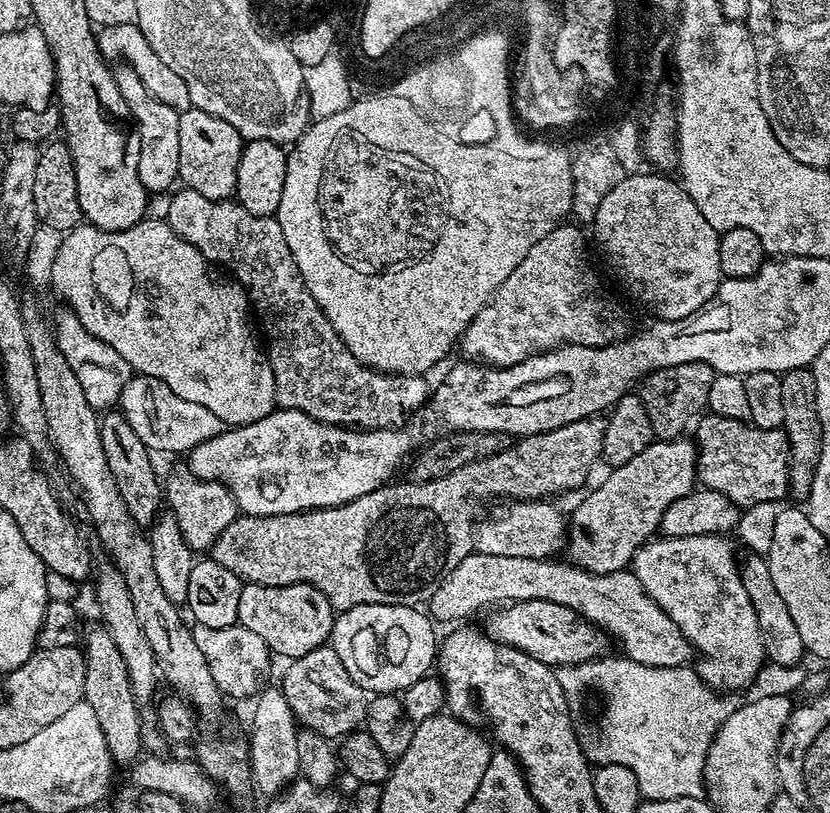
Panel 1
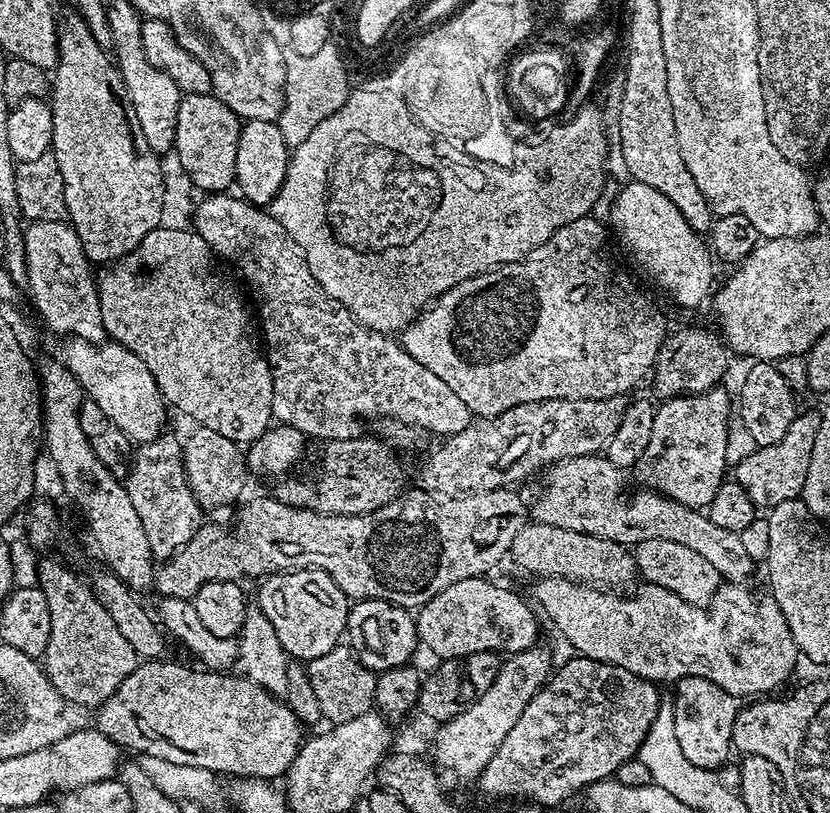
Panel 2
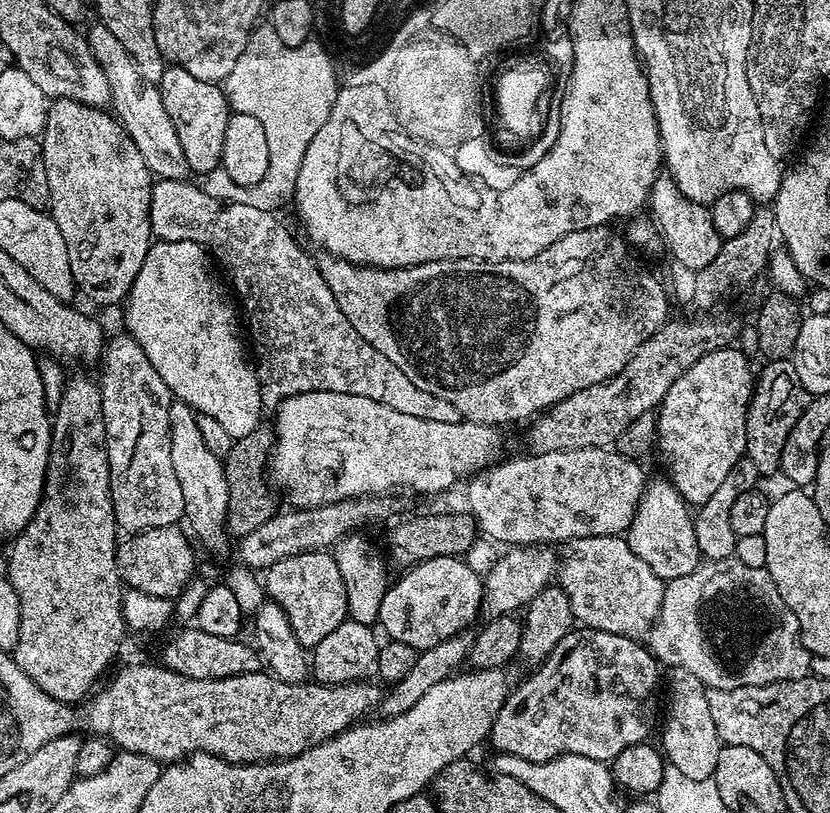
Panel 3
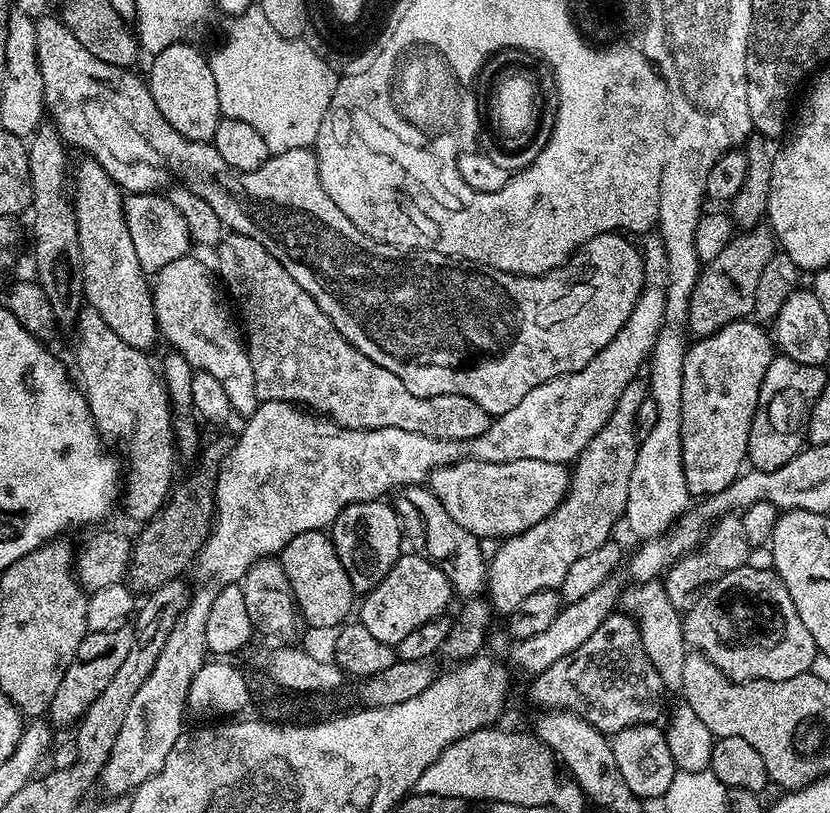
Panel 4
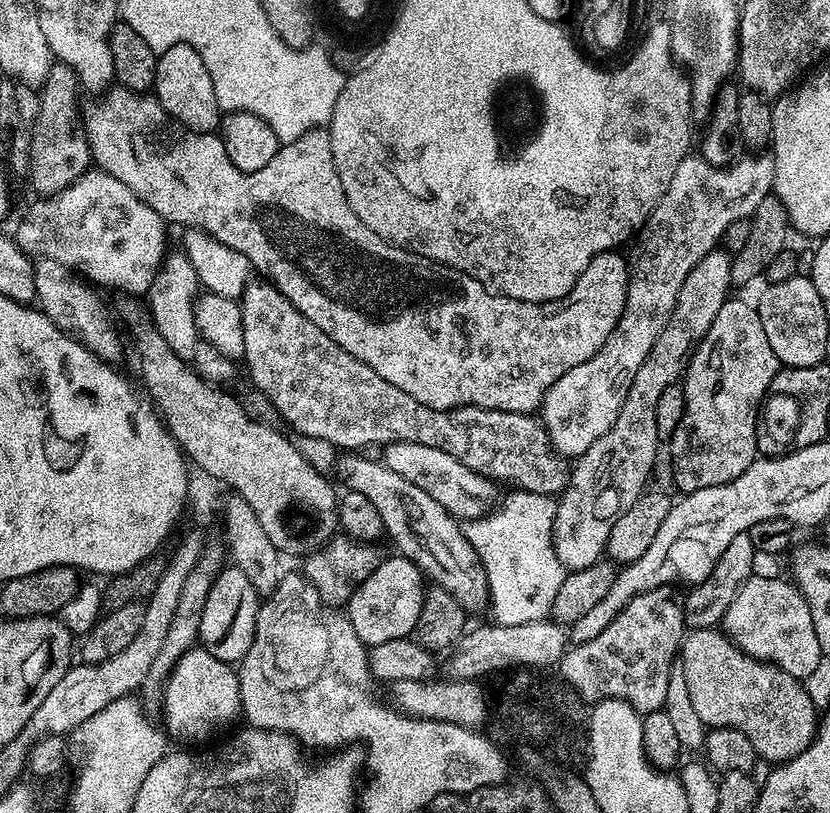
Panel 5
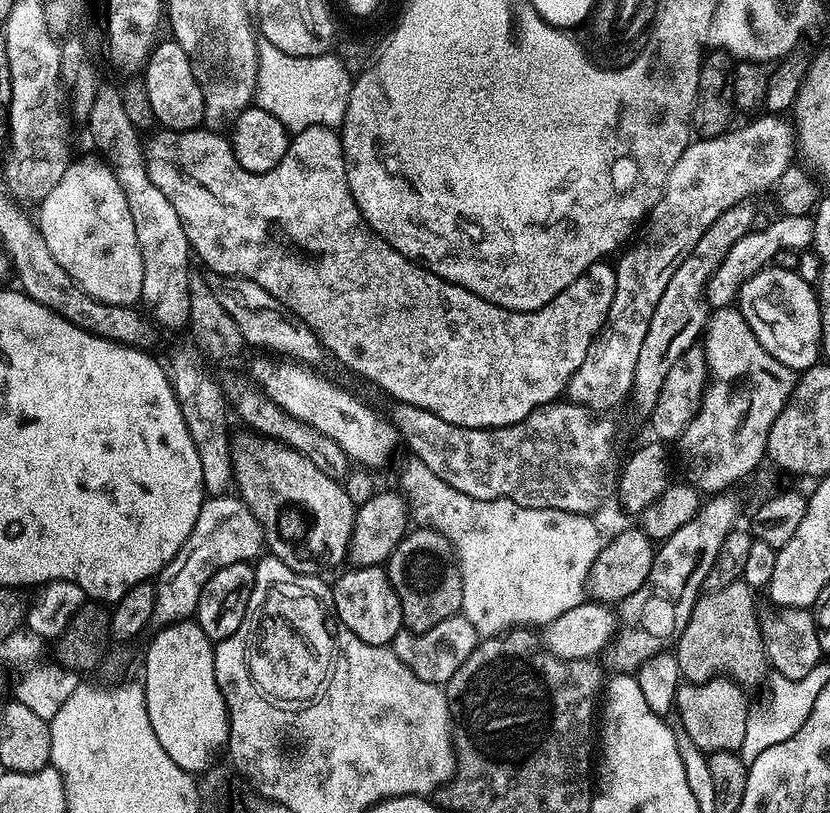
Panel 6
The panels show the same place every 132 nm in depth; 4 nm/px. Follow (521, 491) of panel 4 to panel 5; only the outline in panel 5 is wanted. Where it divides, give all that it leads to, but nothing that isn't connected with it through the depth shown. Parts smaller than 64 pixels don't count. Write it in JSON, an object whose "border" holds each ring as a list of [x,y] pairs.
{"border":[[[395,440],[392,444],[383,445],[382,452],[384,452],[382,462],[387,468],[394,470],[394,474],[402,474],[406,482],[414,482],[414,486],[426,490],[426,494],[430,494],[430,498],[434,498],[438,506],[442,506],[449,515],[461,521],[467,522],[483,516],[493,507],[497,499],[498,488],[493,481],[462,466],[462,462],[458,462],[456,458],[434,446],[422,446],[418,442]]]}

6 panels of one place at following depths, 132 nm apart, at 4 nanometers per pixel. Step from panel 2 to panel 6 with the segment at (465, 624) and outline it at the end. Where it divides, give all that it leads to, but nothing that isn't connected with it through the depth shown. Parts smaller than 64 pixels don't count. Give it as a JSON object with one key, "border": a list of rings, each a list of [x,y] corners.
{"border":[[[381,565],[349,567],[349,572],[344,572],[336,581],[331,581],[332,590],[332,607],[339,623],[345,624],[354,634],[358,634],[358,638],[362,638],[362,642],[366,642],[370,646],[388,646],[392,640],[404,628],[404,619],[402,618],[402,606],[398,602],[398,594],[392,585],[391,575]]]}

